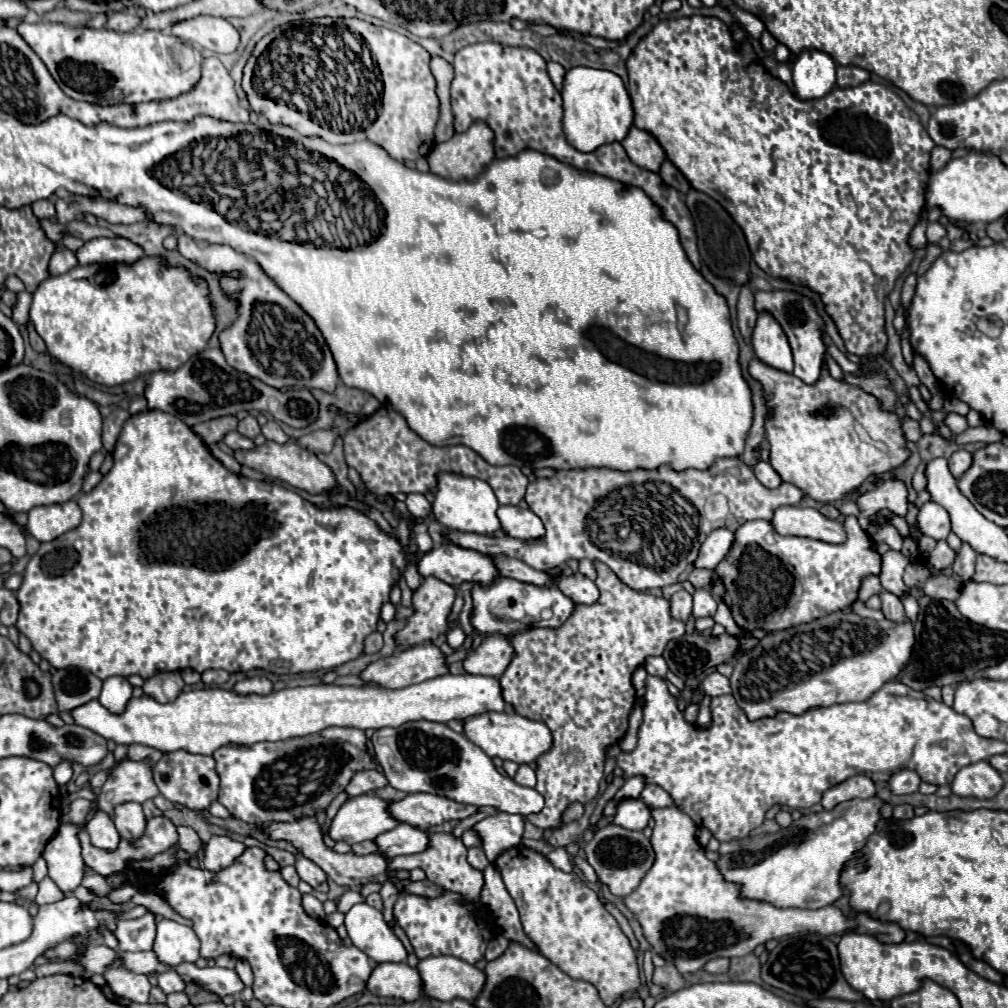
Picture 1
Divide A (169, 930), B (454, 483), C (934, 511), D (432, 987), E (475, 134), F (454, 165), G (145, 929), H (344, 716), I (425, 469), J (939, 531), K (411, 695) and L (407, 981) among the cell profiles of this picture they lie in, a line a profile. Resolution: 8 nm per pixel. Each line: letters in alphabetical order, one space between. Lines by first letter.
A
B
C J
D
E F
G
H K
I
L

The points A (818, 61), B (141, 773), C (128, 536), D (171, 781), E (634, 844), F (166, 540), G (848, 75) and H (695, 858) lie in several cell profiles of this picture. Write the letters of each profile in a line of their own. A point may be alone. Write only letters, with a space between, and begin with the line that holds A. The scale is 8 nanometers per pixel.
A
B
C F
D
E
G
H

